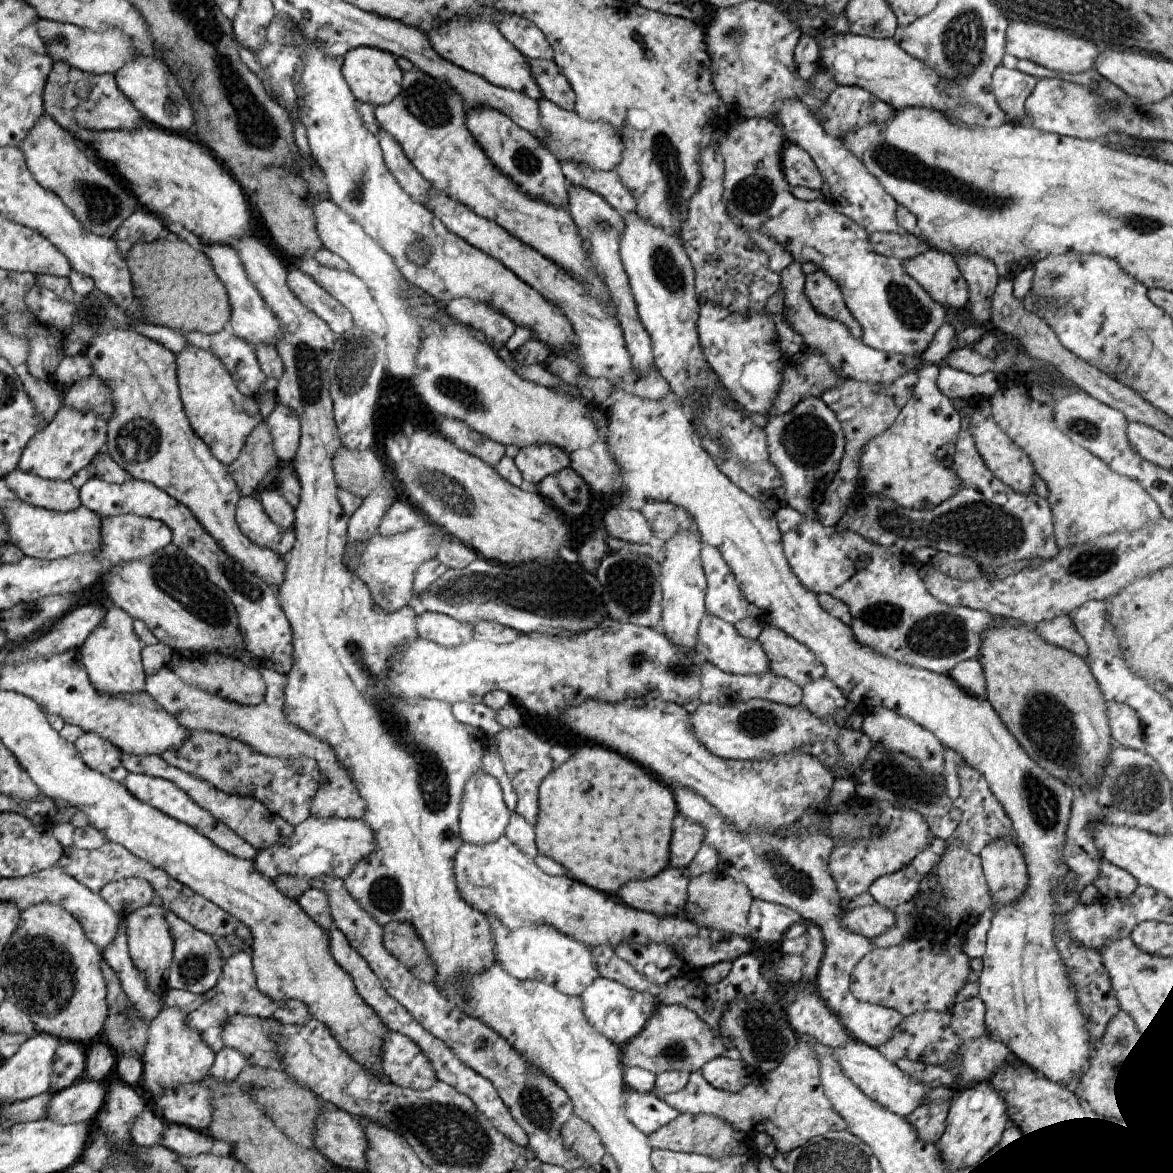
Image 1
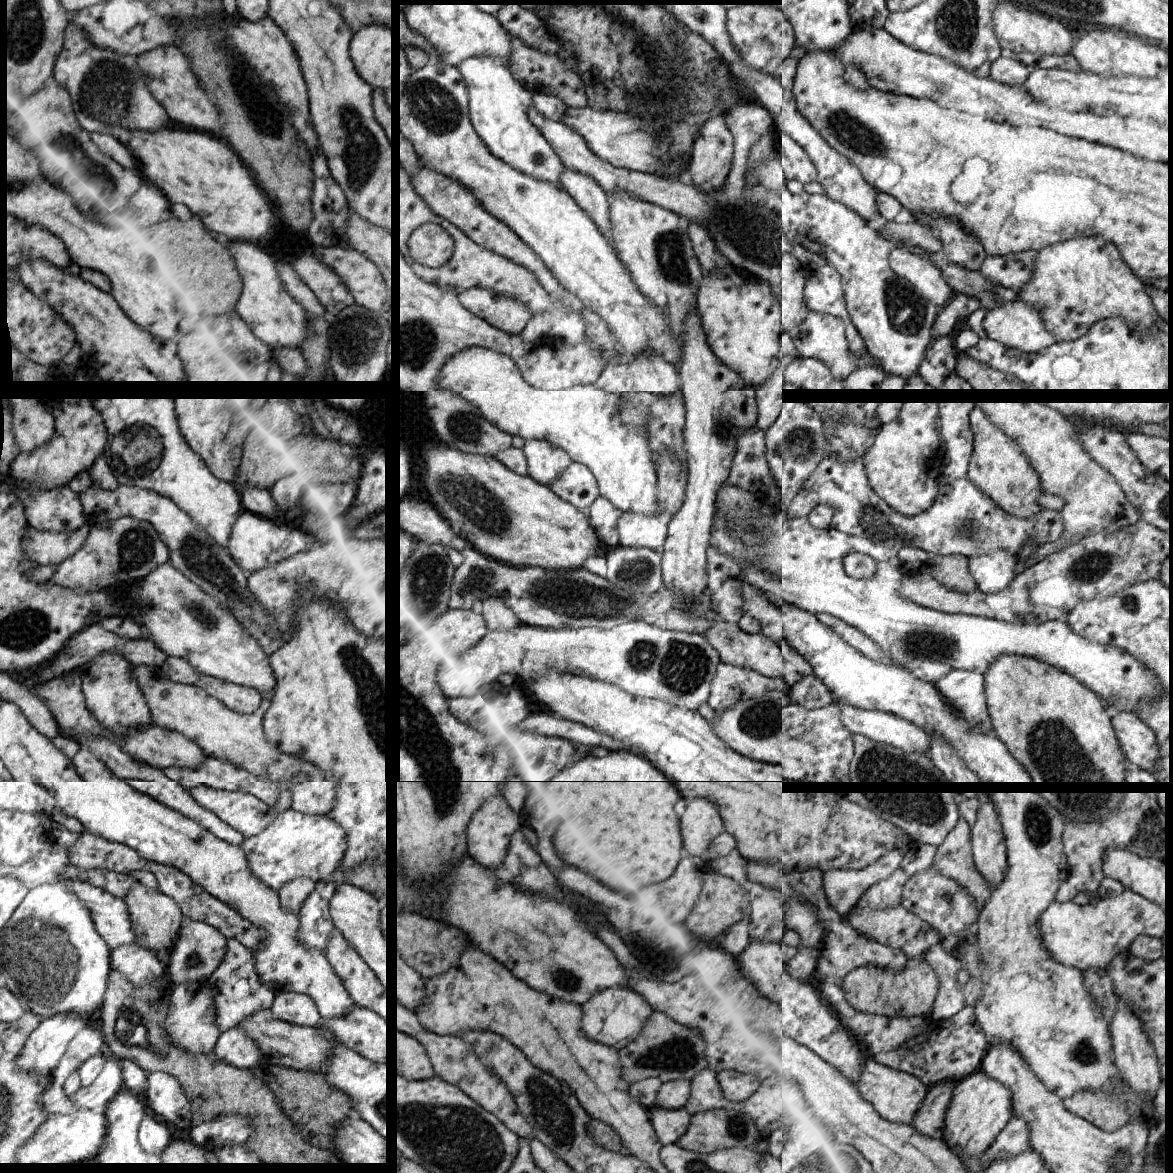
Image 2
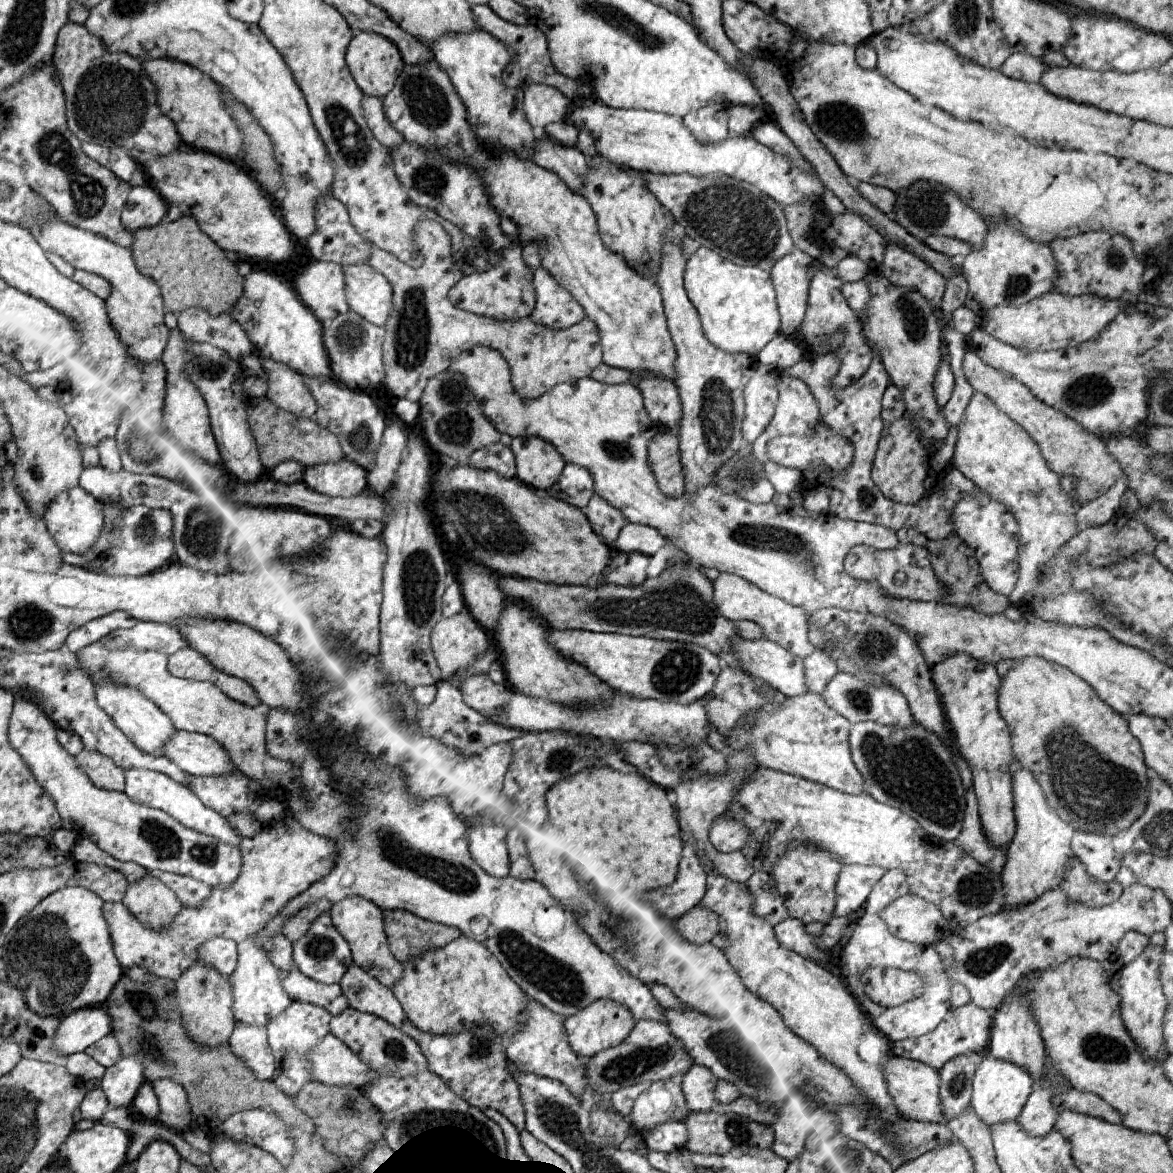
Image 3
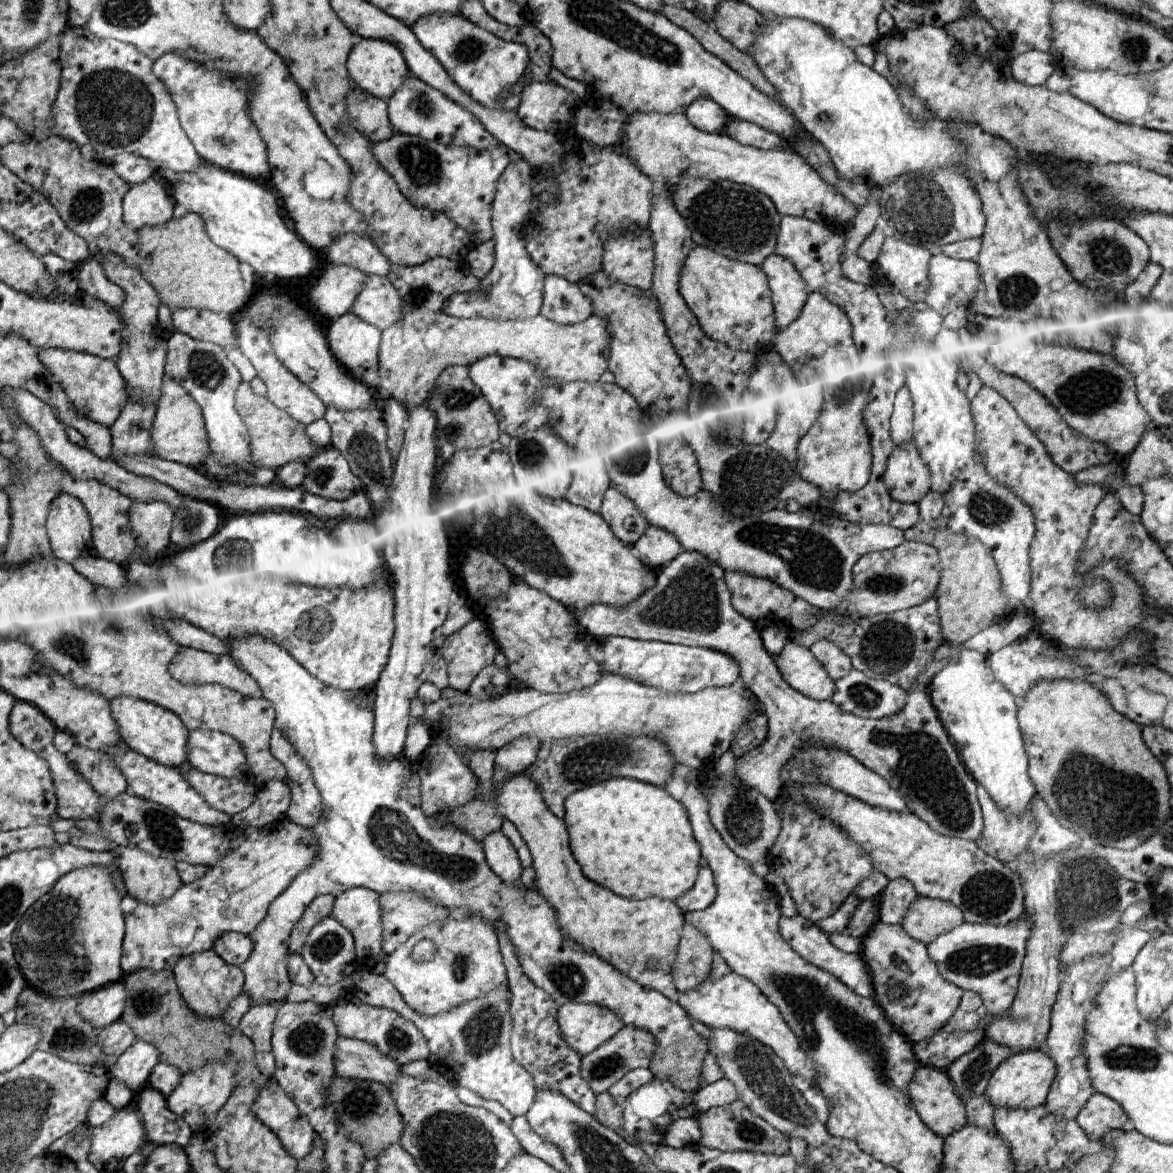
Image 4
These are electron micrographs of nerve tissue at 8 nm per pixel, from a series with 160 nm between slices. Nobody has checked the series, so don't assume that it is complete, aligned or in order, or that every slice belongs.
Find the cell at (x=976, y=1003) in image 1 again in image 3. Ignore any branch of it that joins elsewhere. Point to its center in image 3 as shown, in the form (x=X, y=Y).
(x=964, y=1030)

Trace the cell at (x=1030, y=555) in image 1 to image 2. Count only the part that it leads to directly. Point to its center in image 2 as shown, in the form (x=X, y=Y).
(x=963, y=522)

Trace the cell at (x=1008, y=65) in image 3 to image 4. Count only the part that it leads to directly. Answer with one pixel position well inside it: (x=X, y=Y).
(x=1031, y=69)

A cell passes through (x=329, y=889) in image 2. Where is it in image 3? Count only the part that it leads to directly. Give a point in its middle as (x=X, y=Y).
(x=322, y=954)

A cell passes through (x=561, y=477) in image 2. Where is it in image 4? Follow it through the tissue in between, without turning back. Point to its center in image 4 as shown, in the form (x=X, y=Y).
(x=591, y=484)

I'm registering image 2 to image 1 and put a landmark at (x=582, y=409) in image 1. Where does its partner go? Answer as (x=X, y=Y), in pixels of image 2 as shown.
(x=587, y=403)

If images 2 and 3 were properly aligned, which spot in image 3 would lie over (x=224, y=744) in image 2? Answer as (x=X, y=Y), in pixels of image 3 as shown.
(x=231, y=737)

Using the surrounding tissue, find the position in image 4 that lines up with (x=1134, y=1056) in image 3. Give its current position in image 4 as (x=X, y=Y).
(x=1144, y=1058)

